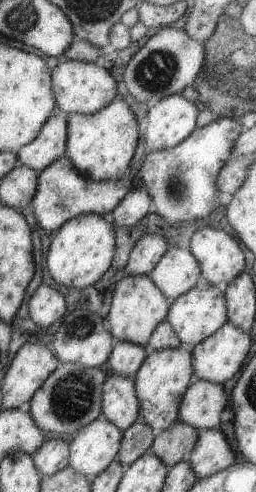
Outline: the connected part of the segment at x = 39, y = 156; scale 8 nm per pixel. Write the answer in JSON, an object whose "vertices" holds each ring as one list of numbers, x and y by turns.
{"vertices":[[52,111,36,136,16,152,17,162,39,173,53,160,65,156,67,126,65,118]]}

